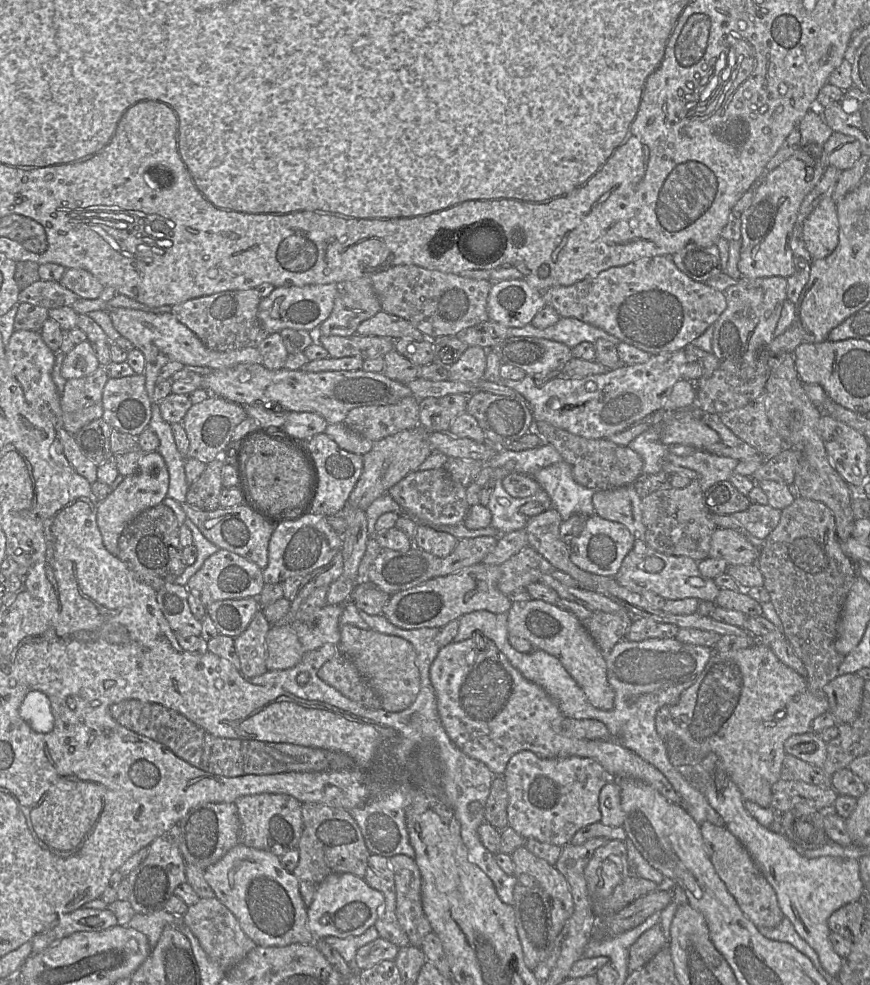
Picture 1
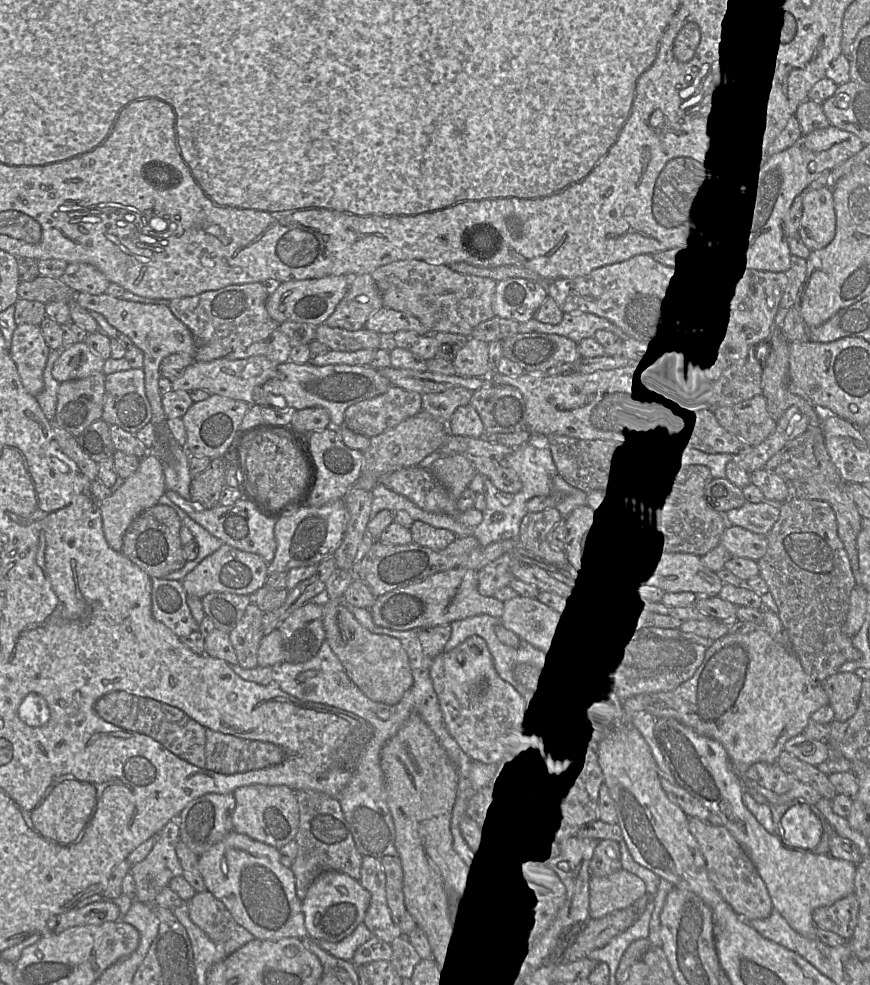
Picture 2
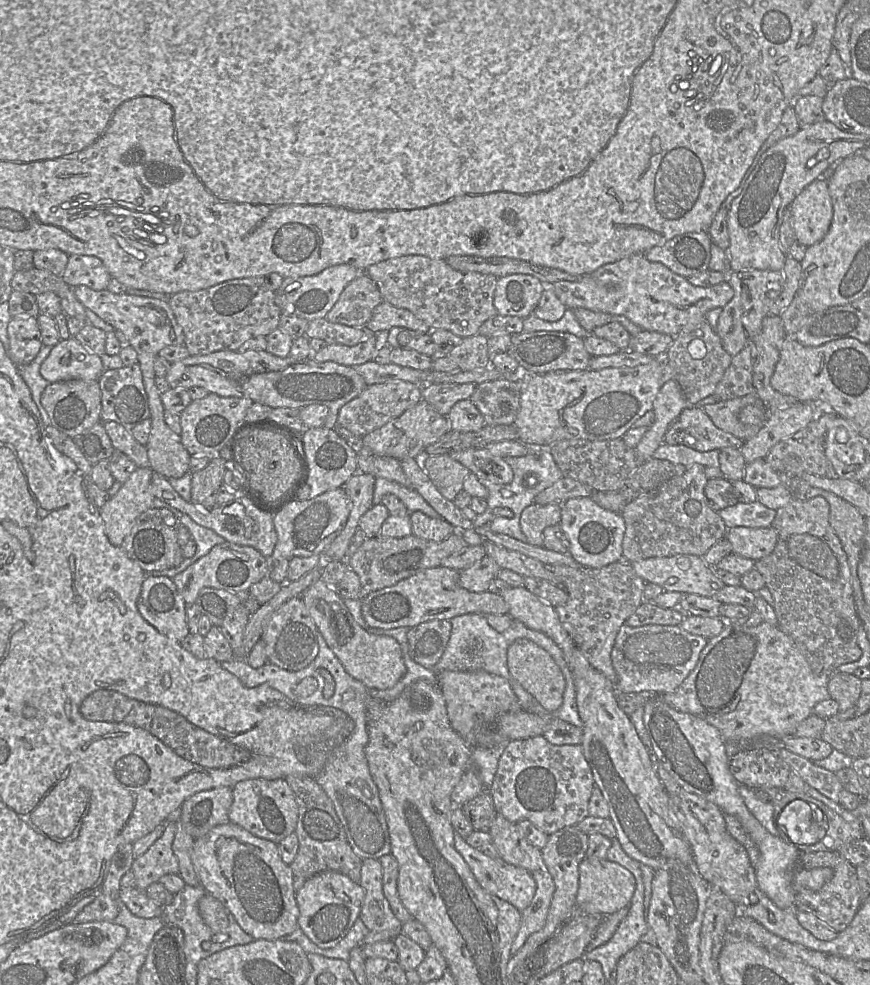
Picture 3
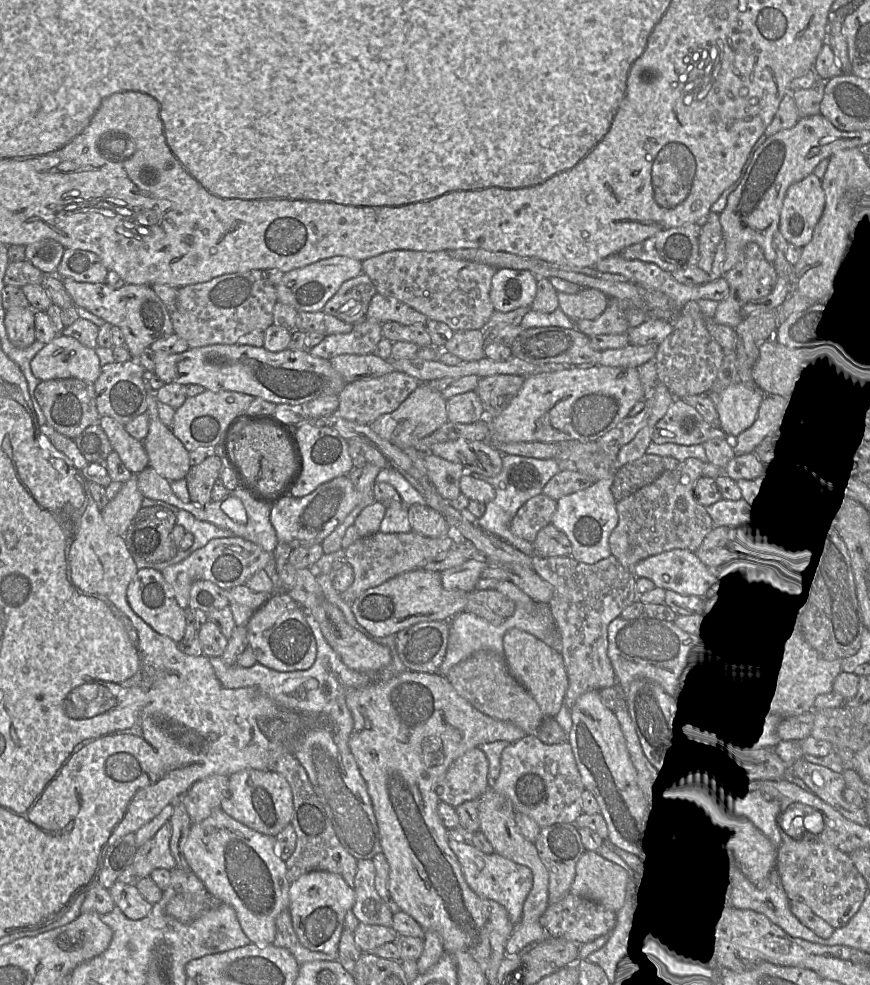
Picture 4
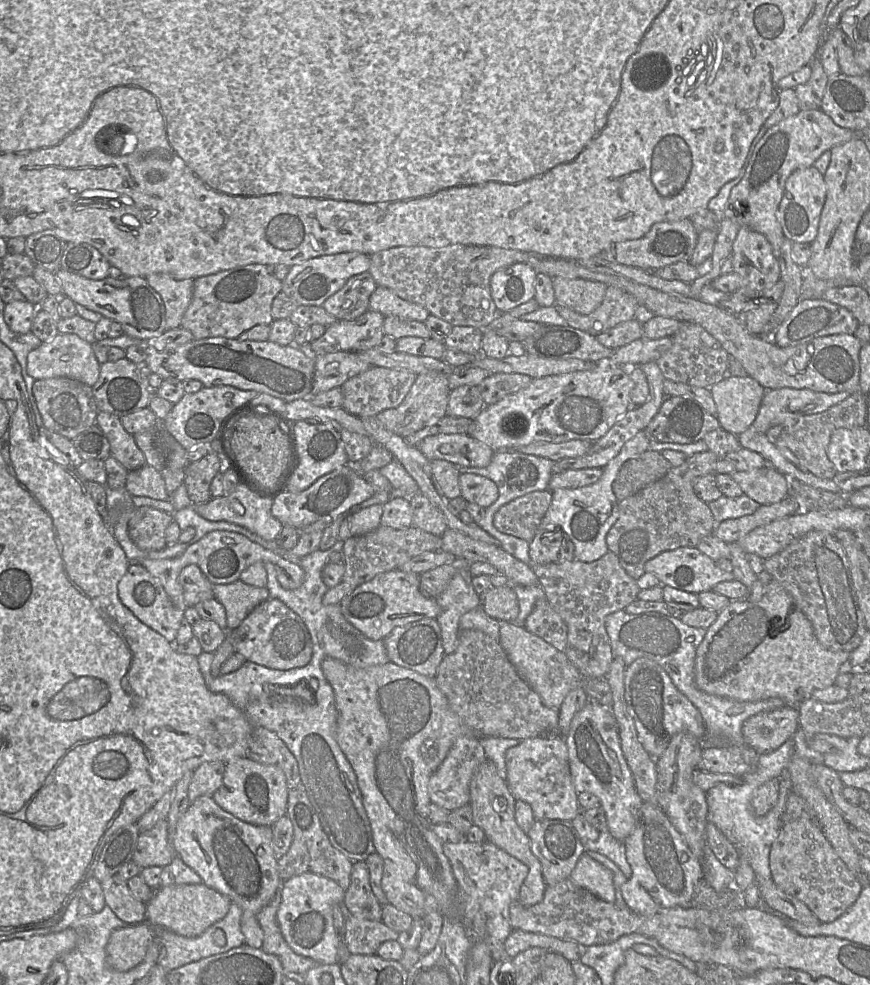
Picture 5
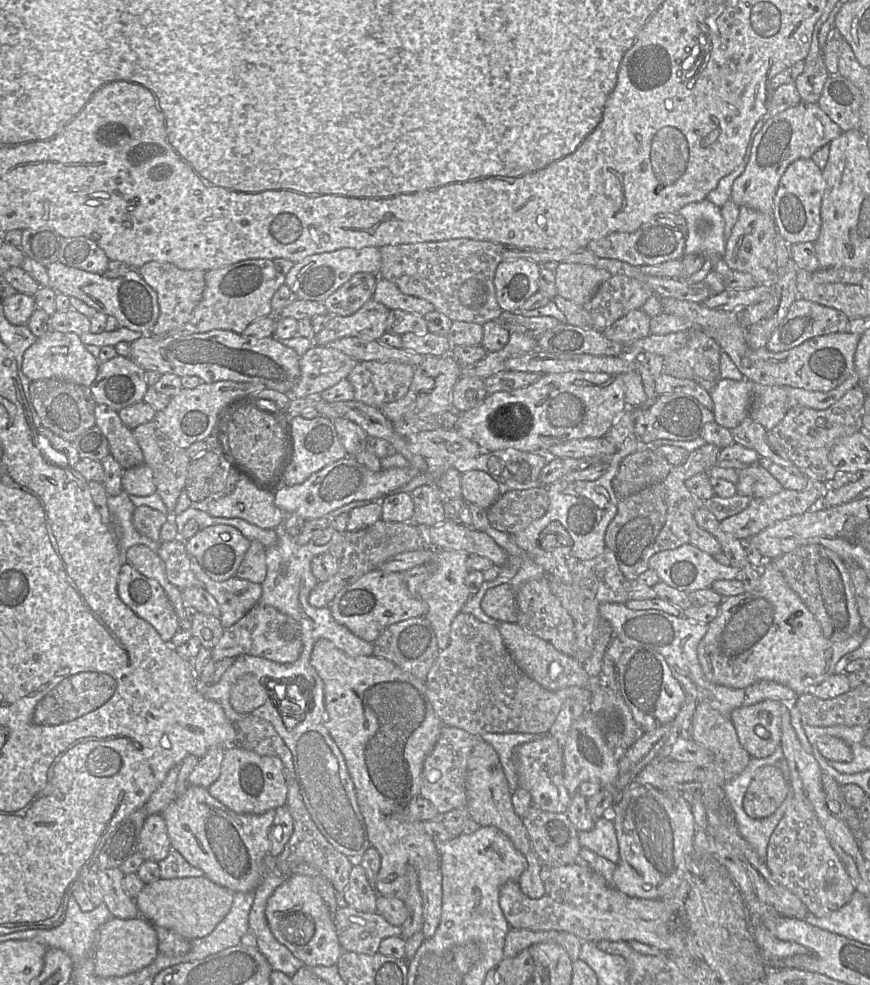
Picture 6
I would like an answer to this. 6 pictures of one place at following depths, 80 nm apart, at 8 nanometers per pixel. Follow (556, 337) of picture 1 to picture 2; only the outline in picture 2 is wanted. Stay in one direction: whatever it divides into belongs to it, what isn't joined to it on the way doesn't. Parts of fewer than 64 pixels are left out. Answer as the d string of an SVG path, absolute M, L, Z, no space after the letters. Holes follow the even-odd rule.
M585 312L564 313L559 324L542 323L534 318L520 323L518 333L539 332L558 334L571 339L577 344L585 339L594 337L597 330L607 330L614 333L621 340L627 336L619 327L606 318Z

